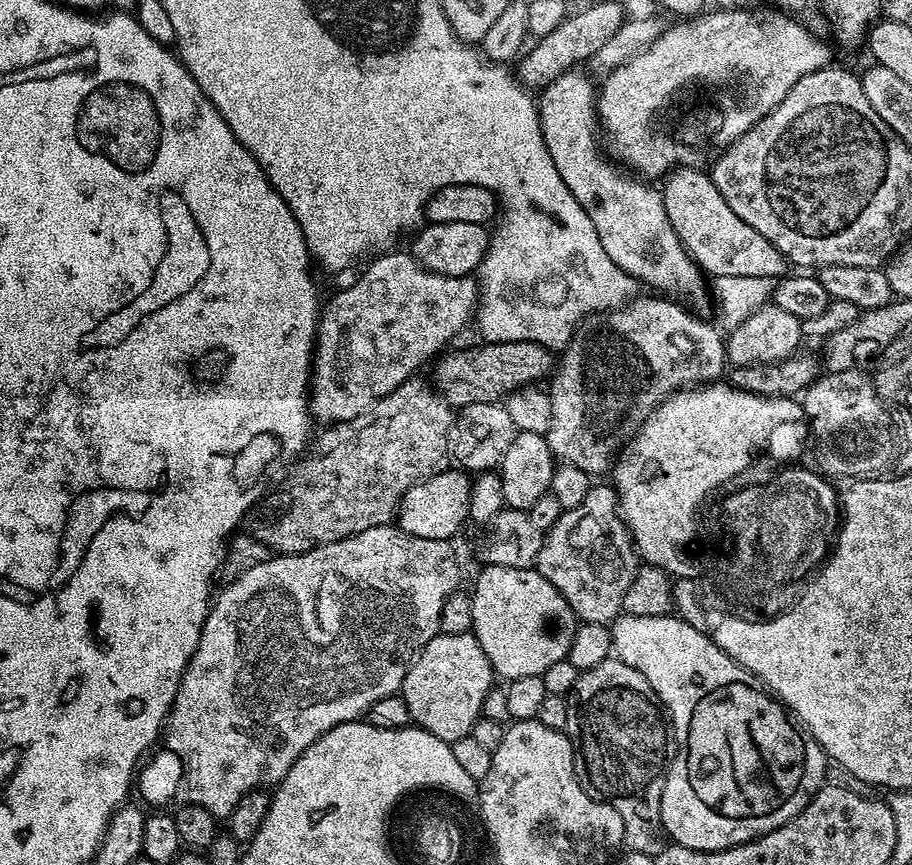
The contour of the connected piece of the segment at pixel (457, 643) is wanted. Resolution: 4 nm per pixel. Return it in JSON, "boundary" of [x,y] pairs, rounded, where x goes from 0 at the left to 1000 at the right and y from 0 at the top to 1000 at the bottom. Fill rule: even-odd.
{"boundary":[[[516,731],[511,733],[486,733],[477,735],[466,749],[456,755],[455,763],[447,771],[443,785],[441,803],[452,827],[452,837],[467,843],[476,853],[497,860],[502,853],[514,850],[522,832],[527,831],[533,812],[533,802],[542,794],[539,768],[533,761],[526,743]]]}

